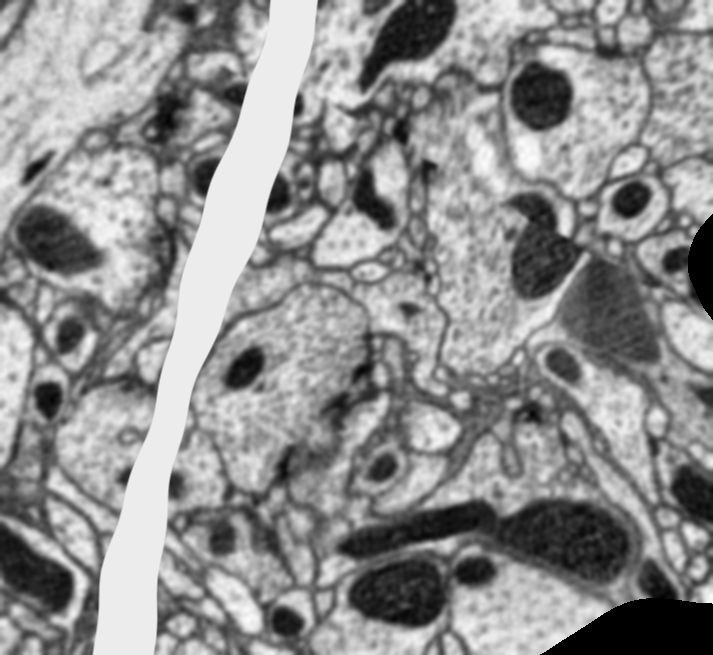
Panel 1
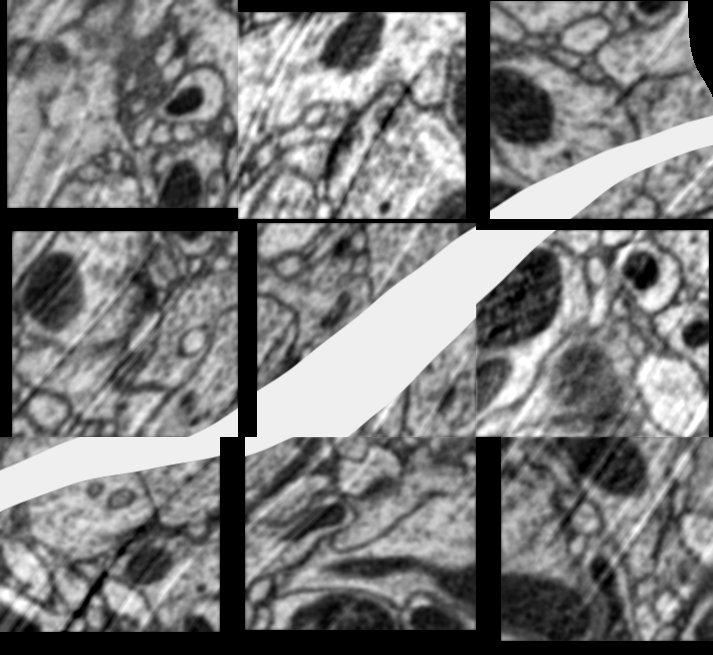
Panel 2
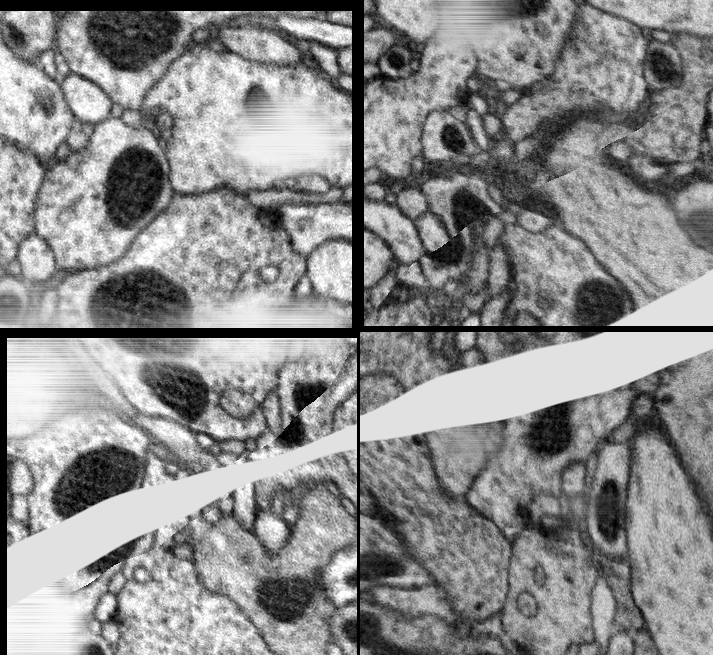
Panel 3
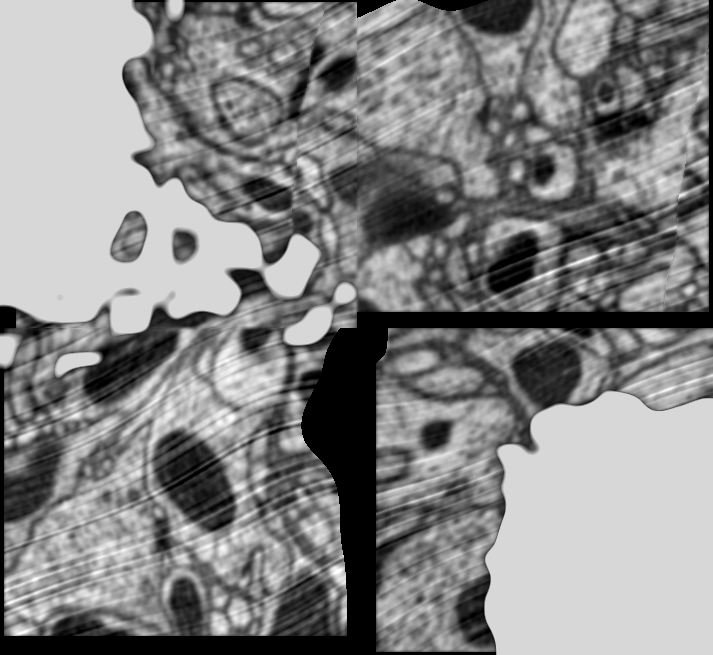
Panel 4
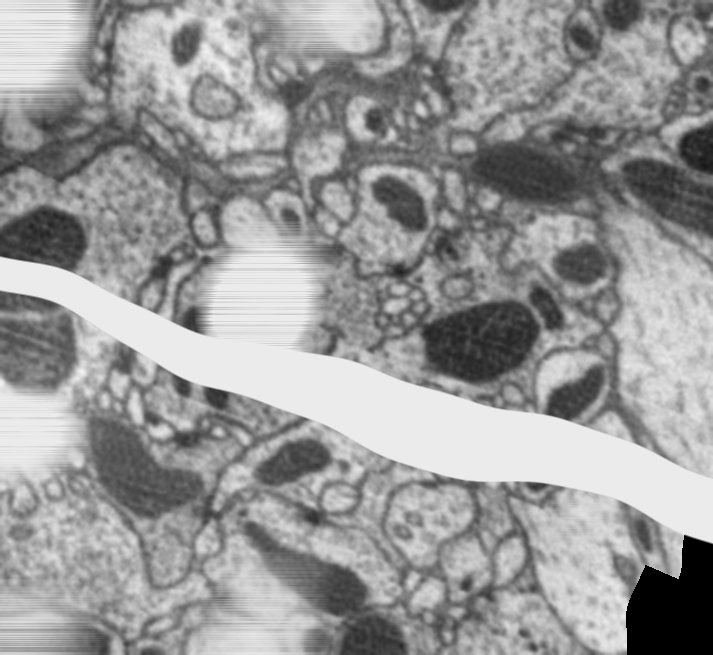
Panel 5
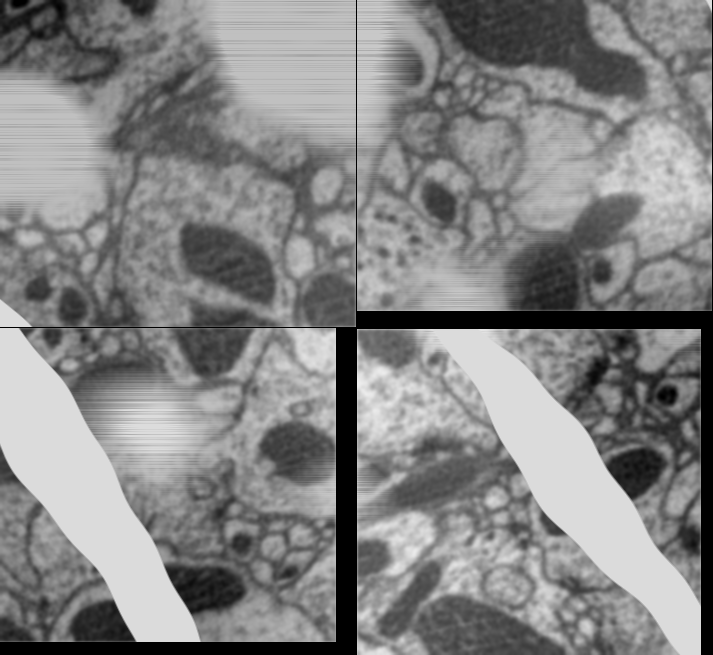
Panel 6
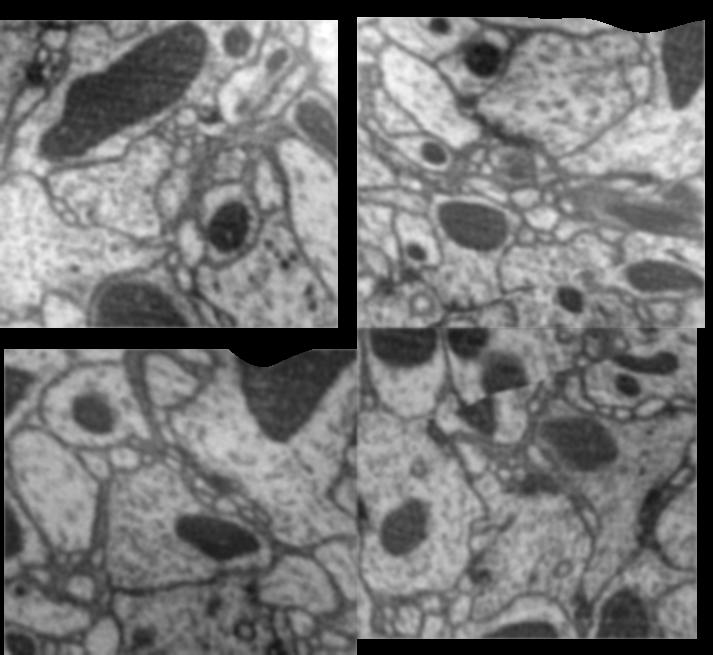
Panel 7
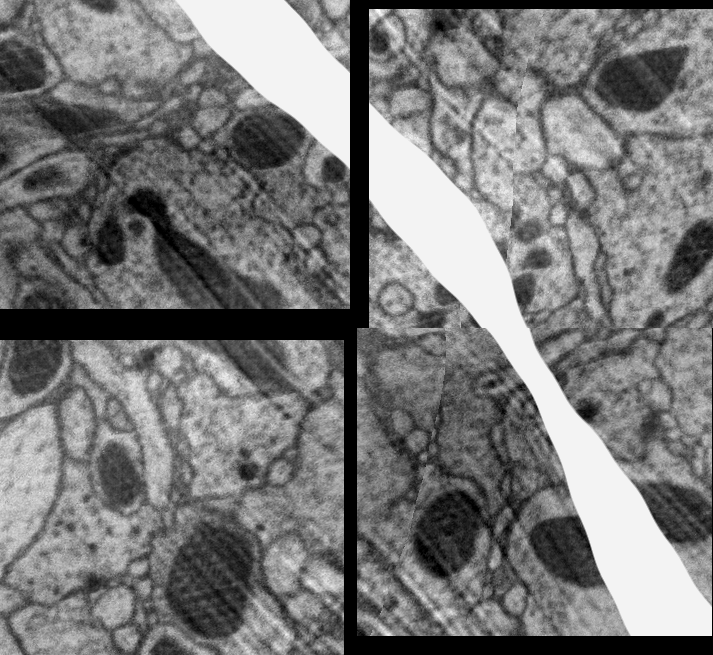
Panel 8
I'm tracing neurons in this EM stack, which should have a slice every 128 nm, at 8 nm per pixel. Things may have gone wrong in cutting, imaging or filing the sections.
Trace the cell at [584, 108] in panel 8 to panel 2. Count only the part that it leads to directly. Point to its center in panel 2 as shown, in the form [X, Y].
[287, 211]

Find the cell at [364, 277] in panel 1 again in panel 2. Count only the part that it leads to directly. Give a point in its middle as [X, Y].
[291, 266]

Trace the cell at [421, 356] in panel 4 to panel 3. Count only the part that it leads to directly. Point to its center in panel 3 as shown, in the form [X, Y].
[311, 29]

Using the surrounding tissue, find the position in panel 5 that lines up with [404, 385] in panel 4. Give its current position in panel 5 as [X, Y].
[205, 14]

